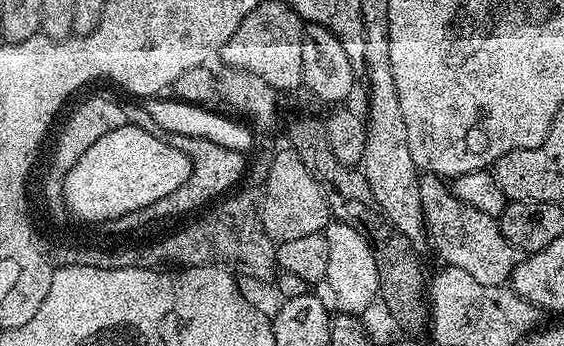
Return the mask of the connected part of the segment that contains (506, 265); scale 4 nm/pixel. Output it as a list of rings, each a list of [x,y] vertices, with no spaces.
[[[424,173],[419,179],[419,187],[423,224],[430,245],[435,245],[444,263],[469,272],[473,280],[486,286],[504,285],[515,271],[517,251],[509,244],[509,240],[505,240],[505,236],[501,236],[497,219],[485,212],[477,212],[477,208],[469,208],[469,204],[457,200],[450,185],[440,175]]]

